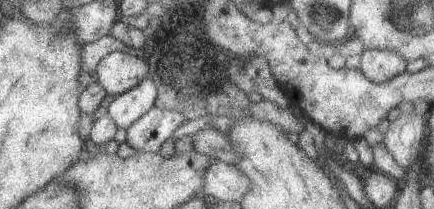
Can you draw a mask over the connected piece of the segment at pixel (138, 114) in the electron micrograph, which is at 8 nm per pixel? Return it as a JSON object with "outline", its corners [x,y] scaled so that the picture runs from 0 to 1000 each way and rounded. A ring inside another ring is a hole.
{"outline":[[[348,364],[318,416],[276,455],[251,507],[251,545],[279,617],[295,622],[332,565],[366,488],[366,402]]]}

